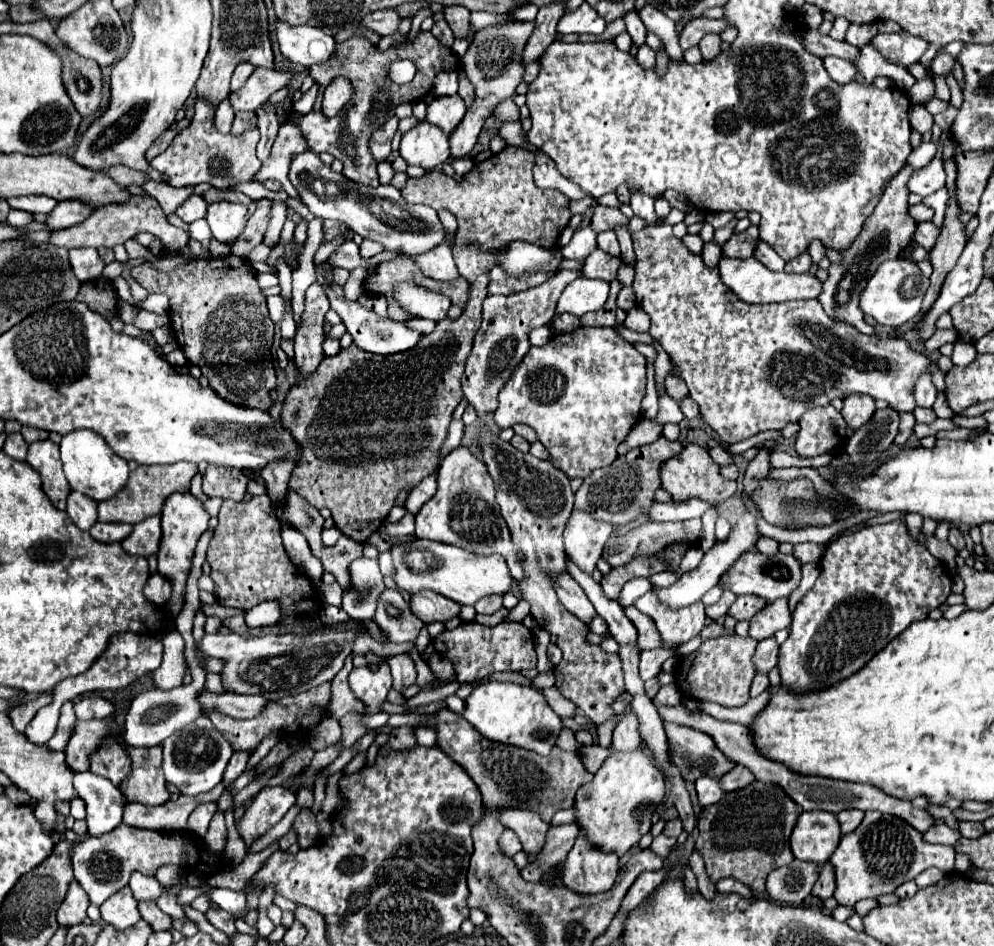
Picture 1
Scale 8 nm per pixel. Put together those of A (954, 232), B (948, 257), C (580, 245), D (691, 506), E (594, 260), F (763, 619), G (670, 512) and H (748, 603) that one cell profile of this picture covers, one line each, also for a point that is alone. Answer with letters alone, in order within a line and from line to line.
A B
C
D G
E
F
H

